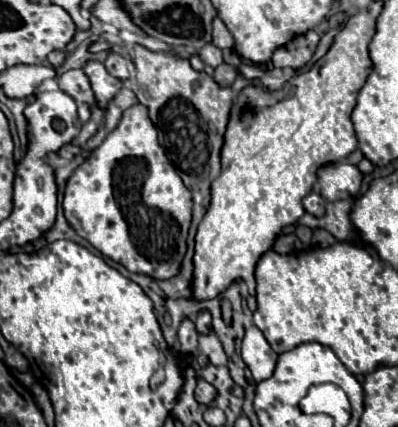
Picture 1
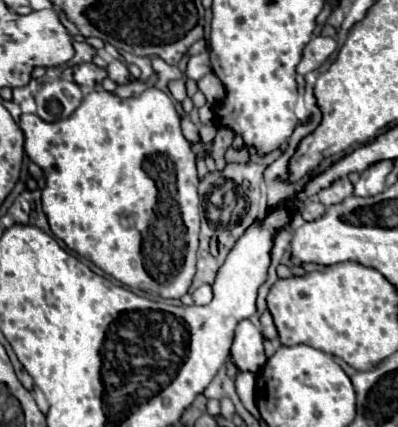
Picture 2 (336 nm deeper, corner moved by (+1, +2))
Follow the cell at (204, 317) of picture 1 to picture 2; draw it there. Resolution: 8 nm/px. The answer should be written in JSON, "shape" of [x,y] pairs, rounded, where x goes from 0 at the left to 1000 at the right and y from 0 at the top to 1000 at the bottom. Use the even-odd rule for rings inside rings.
{"shape":[[[505,667],[500,677],[485,681],[485,705],[490,714],[520,714],[530,705],[530,667]]]}

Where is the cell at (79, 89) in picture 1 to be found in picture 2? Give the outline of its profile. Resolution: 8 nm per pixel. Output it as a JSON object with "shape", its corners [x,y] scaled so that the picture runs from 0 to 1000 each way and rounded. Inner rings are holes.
{"shape":[[[209,148],[209,152],[198,152],[188,162],[188,176],[183,176],[183,185],[188,185],[193,199],[219,199],[229,208],[244,194],[254,194],[264,180],[269,180],[269,166],[259,157],[244,157],[239,148]]]}

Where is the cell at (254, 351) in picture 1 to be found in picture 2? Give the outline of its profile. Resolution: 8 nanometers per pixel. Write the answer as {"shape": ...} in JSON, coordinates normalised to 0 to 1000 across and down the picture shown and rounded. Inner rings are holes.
{"shape":[[[626,747],[606,752],[590,770],[580,836],[606,869],[631,874],[651,874],[671,845],[661,822],[661,785]]]}

